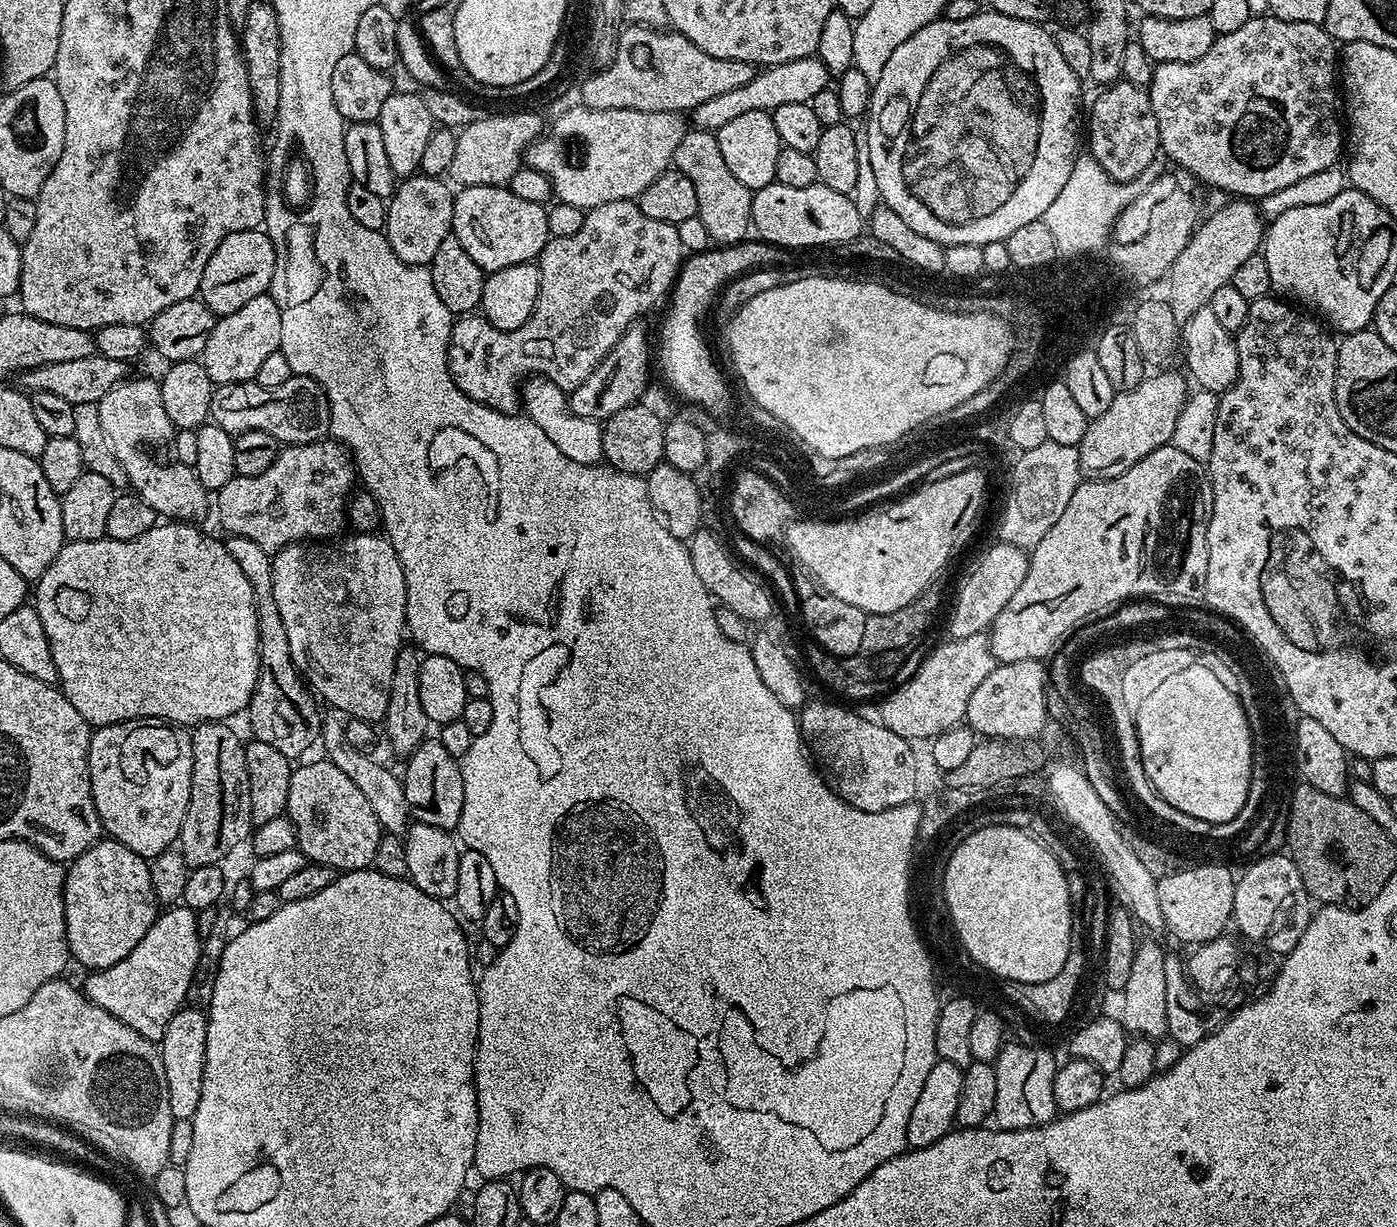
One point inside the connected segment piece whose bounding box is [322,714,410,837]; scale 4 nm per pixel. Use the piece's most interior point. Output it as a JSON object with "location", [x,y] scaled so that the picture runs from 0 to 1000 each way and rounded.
{"location":[276,645]}

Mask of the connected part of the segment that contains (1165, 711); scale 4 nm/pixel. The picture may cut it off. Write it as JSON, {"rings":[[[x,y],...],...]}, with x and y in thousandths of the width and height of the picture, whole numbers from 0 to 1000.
{"rings":[[[849,549],[846,551],[846,556],[843,557],[832,557],[827,561],[825,565],[826,570],[819,575],[816,579],[816,588],[814,590],[814,598],[817,606],[817,623],[820,624],[820,631],[823,637],[825,638],[826,644],[829,645],[843,660],[846,660],[847,663],[852,663],[854,667],[859,667],[862,670],[868,672],[880,671],[884,664],[889,660],[893,652],[893,641],[895,639],[895,625],[895,625],[895,601],[894,593],[892,582],[888,579],[888,571],[880,572],[878,566],[875,566],[874,561],[868,561],[868,551],[866,549]]]}

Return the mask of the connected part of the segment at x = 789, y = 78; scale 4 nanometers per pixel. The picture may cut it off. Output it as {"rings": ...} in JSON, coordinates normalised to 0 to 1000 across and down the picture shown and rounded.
{"rings":[[[585,45],[571,47],[568,51],[560,51],[545,55],[534,70],[528,70],[520,77],[514,77],[514,80],[508,80],[508,83],[503,83],[503,86],[496,88],[494,92],[494,101],[496,105],[503,108],[513,108],[520,99],[528,96],[530,93],[538,91],[553,91],[557,86],[563,86],[568,83],[580,85],[584,77],[589,75],[594,68],[591,54]]]}

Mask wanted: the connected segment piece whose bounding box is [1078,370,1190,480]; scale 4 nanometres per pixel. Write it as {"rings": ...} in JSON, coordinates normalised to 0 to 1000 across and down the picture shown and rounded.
{"rings":[[[836,302],[828,302],[830,303],[828,305],[828,306],[825,306],[825,305],[820,306],[818,311],[815,315],[812,315],[812,318],[800,319],[799,324],[795,328],[795,332],[792,334],[792,337],[786,337],[785,339],[781,340],[781,341],[780,341],[777,354],[775,357],[773,363],[772,363],[773,368],[773,383],[777,389],[781,390],[782,391],[794,391],[795,390],[797,390],[800,386],[803,386],[806,383],[809,383],[809,380],[812,380],[812,377],[817,377],[817,373],[820,373],[820,370],[823,370],[826,367],[829,367],[830,364],[832,364],[832,362],[835,362],[837,359],[838,359],[839,355],[840,354],[840,347],[843,345],[843,339],[846,337],[848,328],[850,328],[852,322],[852,315],[850,316],[851,311],[848,309],[847,306],[845,307],[842,303],[833,302]]]}

